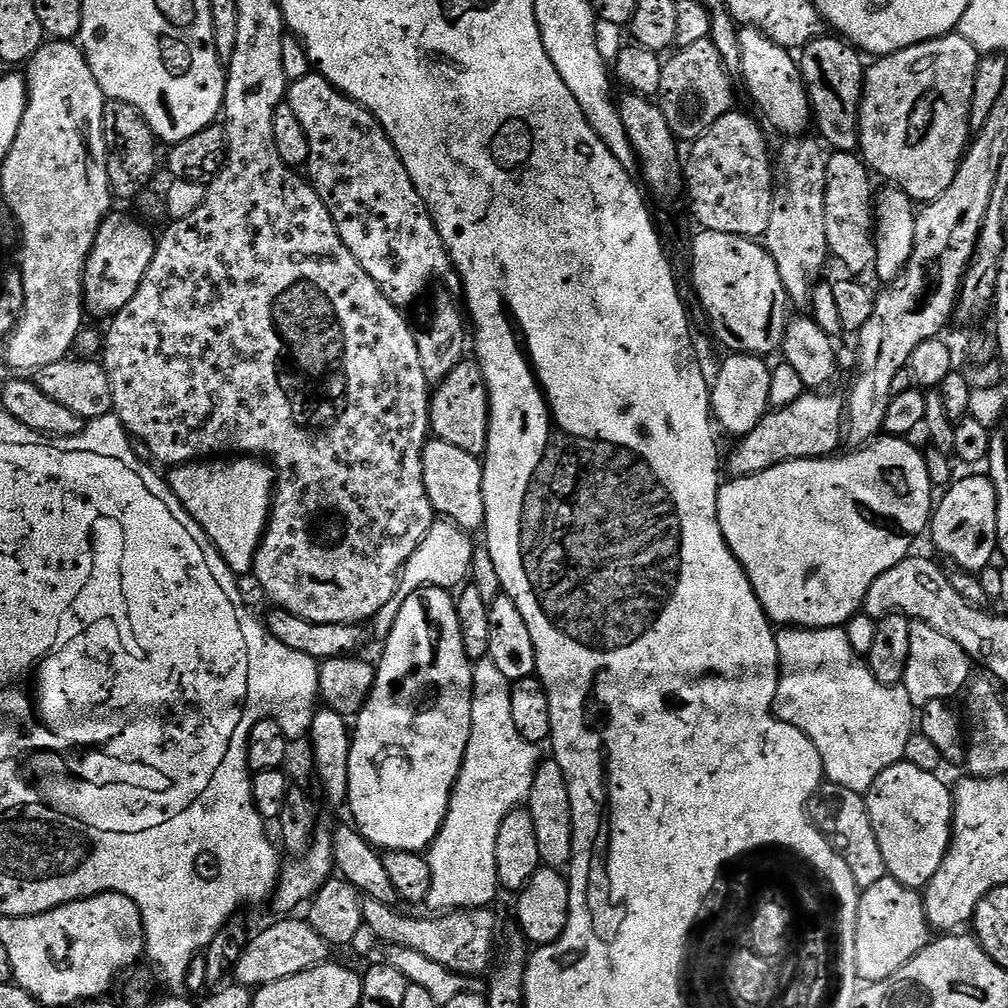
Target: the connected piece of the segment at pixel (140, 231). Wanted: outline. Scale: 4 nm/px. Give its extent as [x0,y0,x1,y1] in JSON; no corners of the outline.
[84,210,157,318]

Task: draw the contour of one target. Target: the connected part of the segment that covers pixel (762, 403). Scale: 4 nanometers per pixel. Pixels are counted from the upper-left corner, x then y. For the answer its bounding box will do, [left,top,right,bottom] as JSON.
[710,354,772,438]

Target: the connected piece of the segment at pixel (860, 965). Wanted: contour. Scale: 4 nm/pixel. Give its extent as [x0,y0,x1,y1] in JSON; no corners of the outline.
[851,876,930,984]

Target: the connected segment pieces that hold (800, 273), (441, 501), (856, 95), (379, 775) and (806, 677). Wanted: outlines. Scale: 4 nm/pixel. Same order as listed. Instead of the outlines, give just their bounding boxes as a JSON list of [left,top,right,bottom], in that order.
[[762,134,830,310],[422,438,484,534],[798,34,865,152],[346,588,473,853],[772,626,917,794]]

